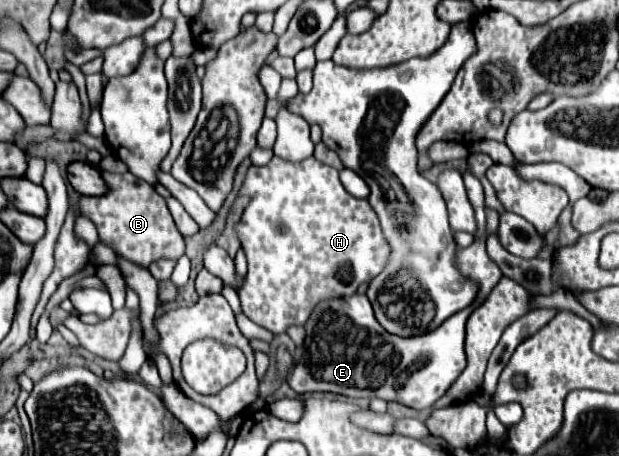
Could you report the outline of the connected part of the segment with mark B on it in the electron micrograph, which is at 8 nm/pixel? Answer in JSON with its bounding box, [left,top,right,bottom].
[80,173,184,269]

